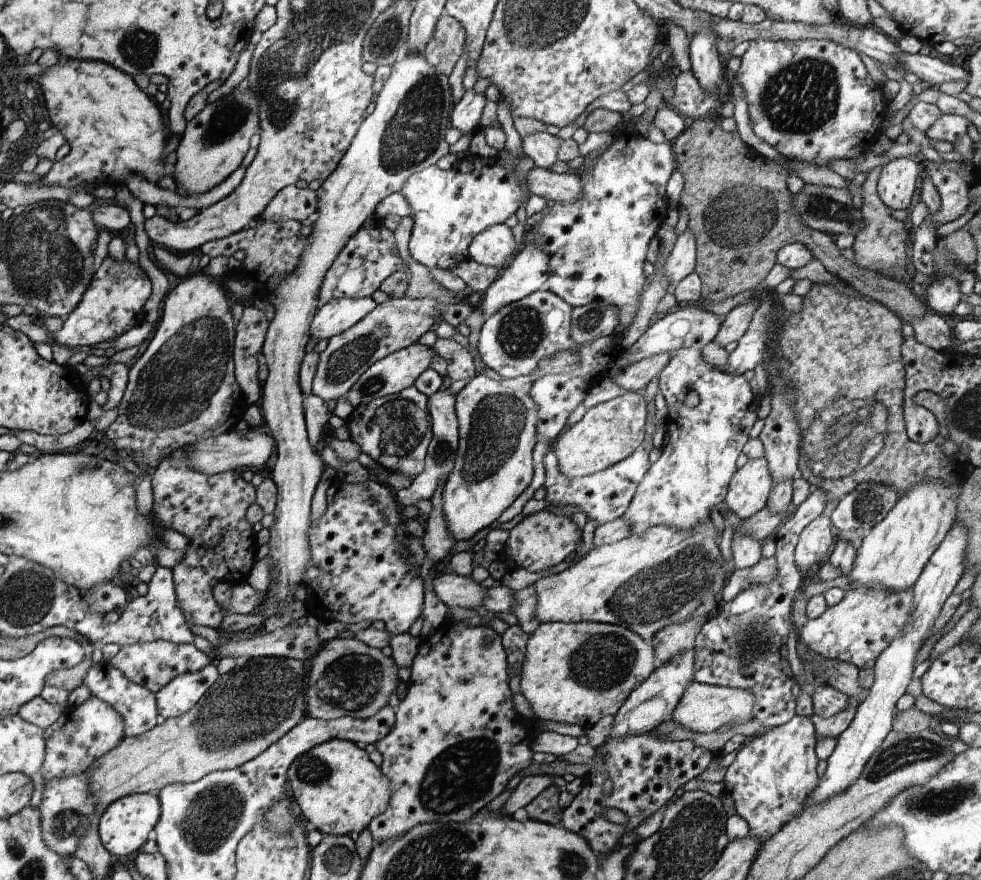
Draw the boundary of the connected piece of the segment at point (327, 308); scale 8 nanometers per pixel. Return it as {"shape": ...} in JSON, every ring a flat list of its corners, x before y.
{"shape":[[372,297,328,300,319,308,315,320,312,321,312,336,331,339,336,334,350,329,358,321,362,321,375,308,376,302]]}

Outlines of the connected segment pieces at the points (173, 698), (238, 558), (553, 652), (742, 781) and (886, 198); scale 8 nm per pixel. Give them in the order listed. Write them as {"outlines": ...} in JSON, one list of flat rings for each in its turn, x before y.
{"outlines":[[[214,664,204,666,200,672,181,674,162,690,155,692,157,712,161,720,178,718,186,714,207,694,218,681]],[[190,444,176,449,152,471,154,509,151,514,158,527,180,532,189,540,182,550,182,559,170,568,176,600,185,620,219,630,224,614,214,596,215,586,230,574,236,574,240,582,246,583,250,570,255,568,258,544,244,514,258,494,254,494,254,485,244,482,242,476,232,470,220,474,204,474,195,470,191,466,191,452]],[[550,622,540,623,530,633,527,660,523,664,520,690,530,704,535,719,566,722,580,726,584,730,592,728,603,716,612,716,627,702,634,688,644,682,654,672,654,645,636,634,631,626,621,627,611,623]],[[796,714,786,724,770,727,766,734,754,736,738,749,736,759,725,769,724,790,734,800,737,814,748,822,750,838,757,838,763,843,779,833,787,822,794,820,805,808,808,796,818,786,816,766,819,759,814,752,815,744,816,728,812,720,808,716]],[[901,157,890,161,878,177,877,192,880,200,892,210,911,208,918,173,918,164,910,158]]]}

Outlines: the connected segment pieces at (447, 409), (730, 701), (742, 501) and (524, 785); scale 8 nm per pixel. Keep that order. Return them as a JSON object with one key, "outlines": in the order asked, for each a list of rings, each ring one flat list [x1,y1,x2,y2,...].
{"outlines":[[[440,390,430,396,432,418,435,421,435,437,432,438,430,448,427,449,426,468,412,479,407,490,402,490,402,494,398,495,397,502,406,506,416,506,421,500,431,500,432,496,440,486,440,482,447,482,455,468,455,460,459,450,459,418,455,410,456,395,452,394,452,390]],[[694,681,690,684,681,702,673,712,672,721,676,721,704,735,714,734,720,726,725,724,731,725,732,732,735,732,737,726,744,726,744,724,748,724,748,722,755,719,756,702,757,696,752,690,707,685]],[[765,456,748,460,731,478,726,504,736,516,748,519,767,505,772,488,774,478]],[[538,774,524,777,500,812,513,816,516,810,524,808,527,804,530,804,538,794,542,794,546,788,553,784,554,776,552,774]]]}

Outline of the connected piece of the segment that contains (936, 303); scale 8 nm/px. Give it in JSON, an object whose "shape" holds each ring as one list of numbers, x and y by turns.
{"shape":[[939,278,930,286,924,286,923,299,928,309,934,313,952,314,954,306,960,302,960,283,955,278]]}

